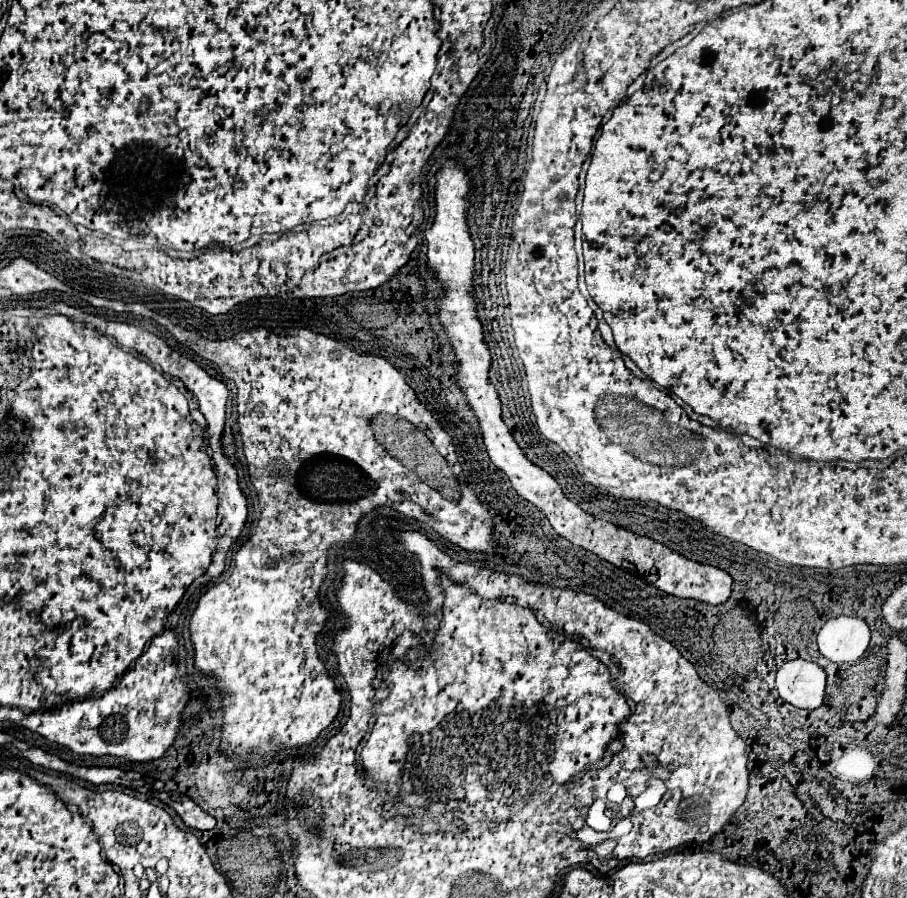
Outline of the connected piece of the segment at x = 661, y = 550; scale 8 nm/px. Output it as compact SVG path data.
M447 159L445 165L437 173L437 189L435 189L435 221L431 229L425 233L425 239L429 243L427 251L427 271L433 279L439 281L441 295L437 297L439 305L439 321L441 327L447 333L447 339L451 343L451 351L455 357L455 379L459 389L463 391L469 407L473 409L481 431L483 431L483 443L491 457L491 463L501 469L509 481L513 483L513 489L517 495L539 507L553 529L569 539L573 545L579 545L587 551L593 551L595 555L607 559L615 567L625 567L627 563L635 565L635 569L655 587L659 587L663 593L685 597L685 599L697 599L711 605L725 603L731 595L731 575L711 567L701 565L697 561L687 559L685 555L671 551L667 545L653 541L649 537L641 537L629 529L621 529L609 521L597 519L589 513L585 513L579 505L569 501L559 483L541 467L531 463L527 455L521 451L521 447L515 443L513 435L509 433L507 425L501 419L501 401L495 385L489 381L489 369L491 369L491 353L487 349L487 343L483 337L483 327L477 317L477 303L473 297L473 273L475 273L475 245L469 235L467 225L467 209L471 207L469 193L473 191L473 179L469 171L459 165L457 159Z

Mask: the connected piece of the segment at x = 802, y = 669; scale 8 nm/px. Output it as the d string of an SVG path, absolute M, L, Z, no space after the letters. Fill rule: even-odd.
M807 659L785 661L777 671L777 691L783 701L801 707L817 709L823 703L827 673Z

